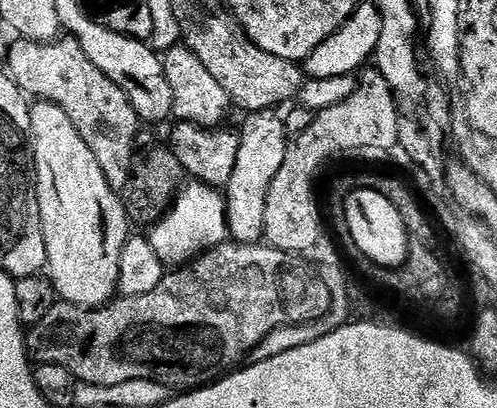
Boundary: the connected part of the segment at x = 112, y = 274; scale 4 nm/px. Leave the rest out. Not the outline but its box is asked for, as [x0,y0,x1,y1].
[31,100,130,309]

